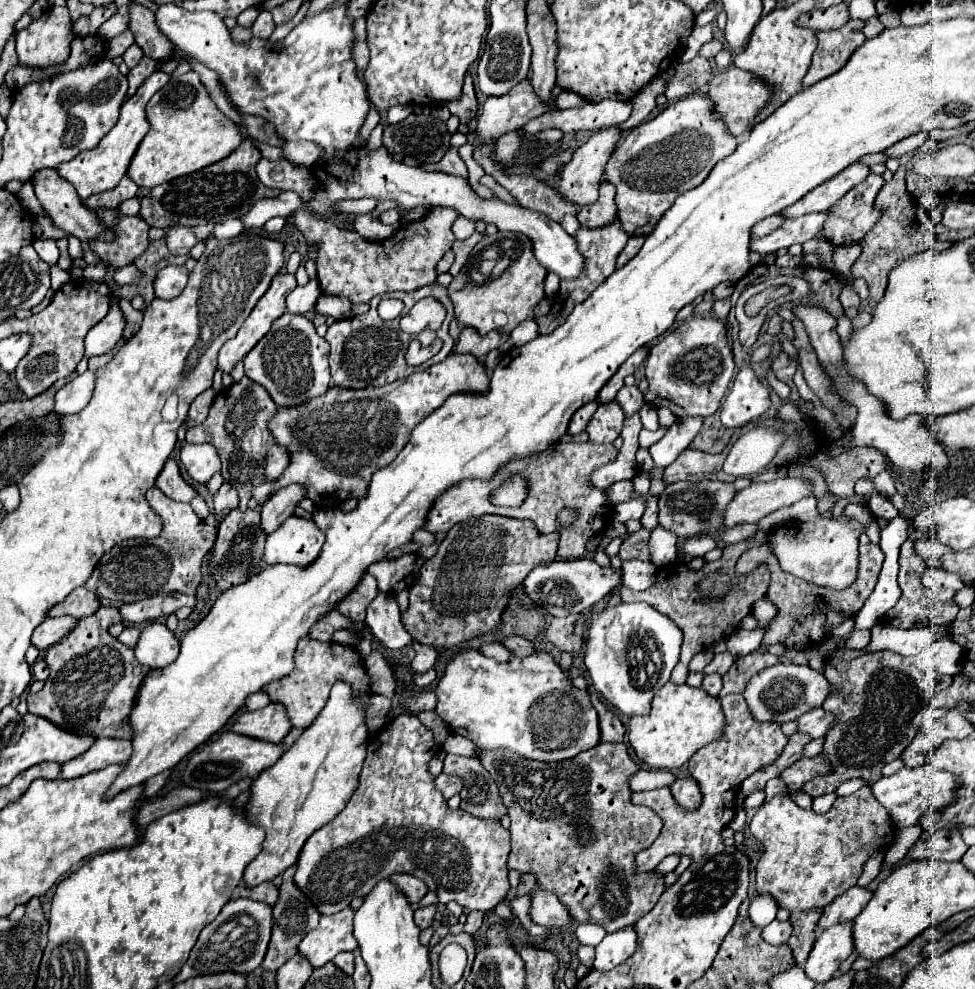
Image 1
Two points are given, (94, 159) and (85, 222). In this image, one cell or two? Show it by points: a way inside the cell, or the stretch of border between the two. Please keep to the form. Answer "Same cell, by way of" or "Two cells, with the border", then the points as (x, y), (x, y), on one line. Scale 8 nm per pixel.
Two cells, with the border (56, 169), (58, 171), (58, 174), (64, 180), (70, 182), (70, 184), (78, 191), (78, 196), (80, 196), (80, 198), (83, 201)

